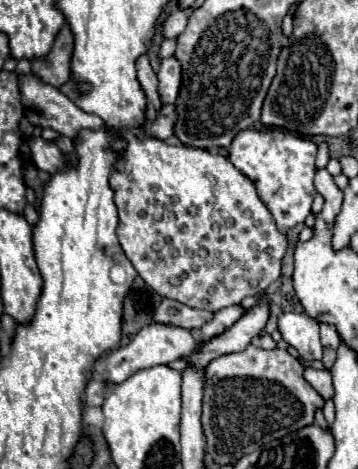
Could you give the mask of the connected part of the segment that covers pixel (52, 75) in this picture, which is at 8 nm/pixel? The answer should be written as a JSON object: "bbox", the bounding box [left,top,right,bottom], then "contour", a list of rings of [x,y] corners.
{"bbox":[31,26,73,88],"contour":[[[63,26],[53,42],[51,52],[45,58],[33,58],[31,68],[45,84],[61,88],[69,78],[71,52],[73,52],[73,36],[71,30]]]}

